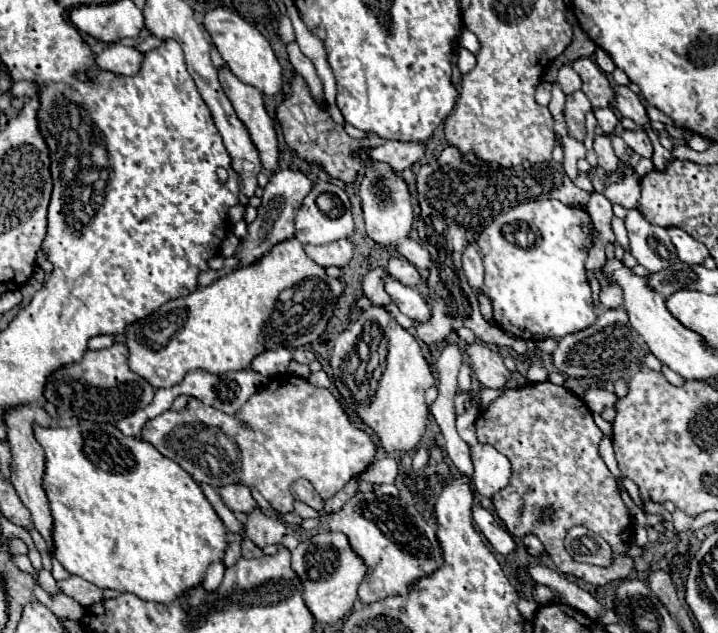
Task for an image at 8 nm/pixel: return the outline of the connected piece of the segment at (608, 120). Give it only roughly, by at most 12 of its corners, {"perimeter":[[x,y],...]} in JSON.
{"perimeter":[[596,110],[598,124],[606,134],[616,130],[618,118],[612,110]]}

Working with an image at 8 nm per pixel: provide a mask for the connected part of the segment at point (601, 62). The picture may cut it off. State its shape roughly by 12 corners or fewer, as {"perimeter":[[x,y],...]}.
{"perimeter":[[598,48],[596,62],[604,72],[610,72],[616,68],[602,48]]}

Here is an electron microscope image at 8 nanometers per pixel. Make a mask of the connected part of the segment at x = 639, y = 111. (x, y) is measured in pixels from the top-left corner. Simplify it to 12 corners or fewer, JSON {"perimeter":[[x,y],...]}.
{"perimeter":[[614,86],[620,114],[648,130],[658,144],[650,128],[640,98],[628,86]]}

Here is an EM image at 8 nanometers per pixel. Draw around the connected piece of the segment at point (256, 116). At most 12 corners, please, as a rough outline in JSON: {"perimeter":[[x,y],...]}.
{"perimeter":[[228,66],[218,80],[260,152],[262,166],[276,170],[274,122],[262,92],[238,80]]}

